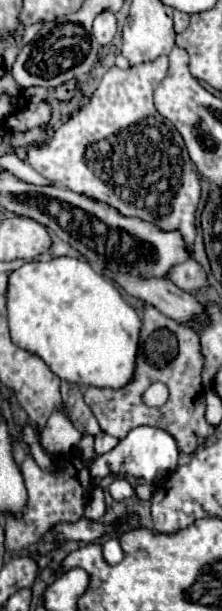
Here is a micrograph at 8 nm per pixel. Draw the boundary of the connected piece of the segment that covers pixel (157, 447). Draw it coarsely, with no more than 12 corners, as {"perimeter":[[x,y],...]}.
{"perimeter":[[138,426],[92,464],[160,484],[178,468],[172,434]]}

